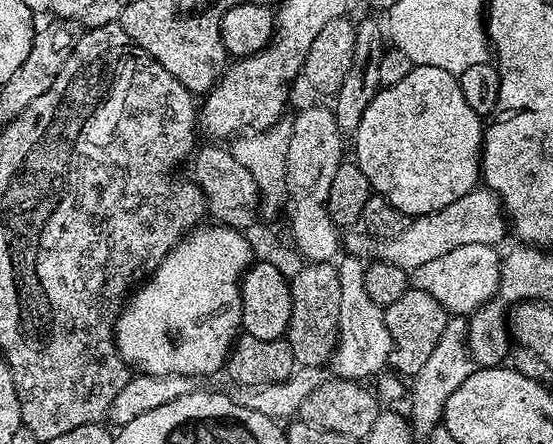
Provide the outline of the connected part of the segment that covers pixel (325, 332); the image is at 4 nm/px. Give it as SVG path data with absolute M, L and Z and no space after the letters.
M311 261L303 266L295 277L289 278L292 319L288 323L284 339L292 347L292 355L299 366L325 366L338 345L340 275L337 264L329 261Z

